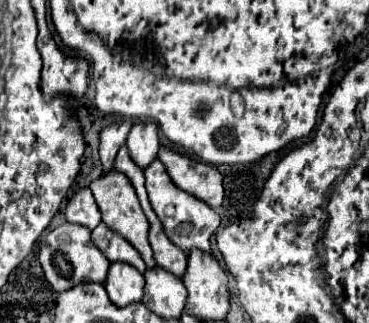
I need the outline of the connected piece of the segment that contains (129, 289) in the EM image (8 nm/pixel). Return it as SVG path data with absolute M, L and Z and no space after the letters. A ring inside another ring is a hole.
M112 263L104 287L108 291L110 301L118 307L140 303L144 297L144 275L138 273L132 265Z

